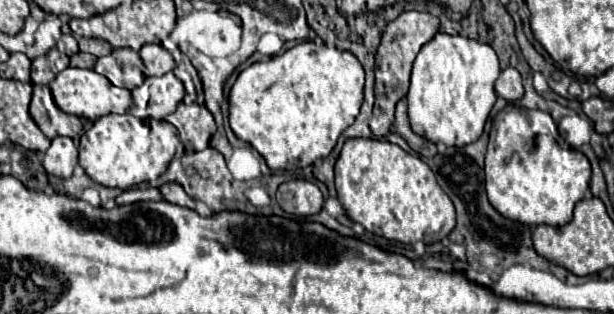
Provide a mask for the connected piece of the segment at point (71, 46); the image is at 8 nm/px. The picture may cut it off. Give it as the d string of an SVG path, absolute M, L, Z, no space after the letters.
M63 34L57 43L57 49L70 57L79 51L79 46L71 34Z

